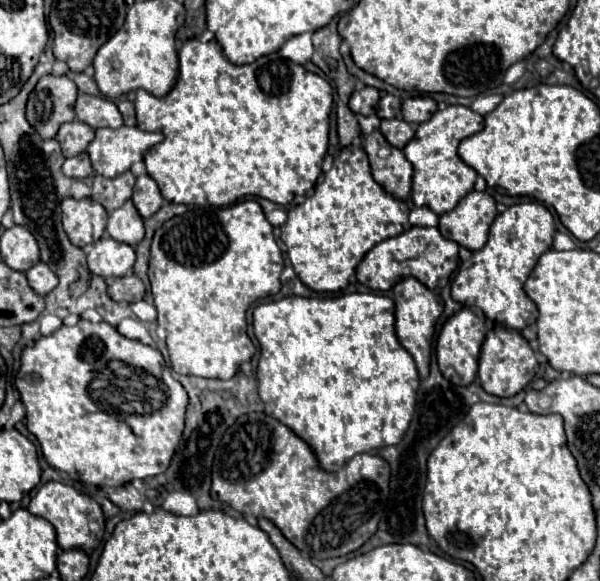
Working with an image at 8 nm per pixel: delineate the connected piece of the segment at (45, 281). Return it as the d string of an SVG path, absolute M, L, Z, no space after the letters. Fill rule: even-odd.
M38 262L34 268L30 268L26 272L26 278L28 278L28 284L34 292L38 292L40 296L46 296L48 292L52 292L58 284L58 278L56 274L44 264L44 262Z

